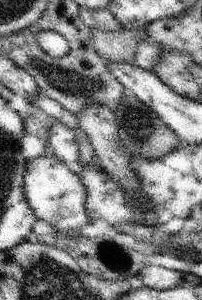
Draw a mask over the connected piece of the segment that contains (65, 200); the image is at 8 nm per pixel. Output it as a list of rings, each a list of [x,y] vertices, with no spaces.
[[[47,154],[40,159],[26,161],[26,173],[24,173],[24,193],[26,201],[30,204],[34,215],[42,221],[50,221],[55,227],[55,232],[62,237],[79,237],[74,233],[78,227],[93,223],[86,215],[86,189],[82,179],[72,172],[63,161]]]

